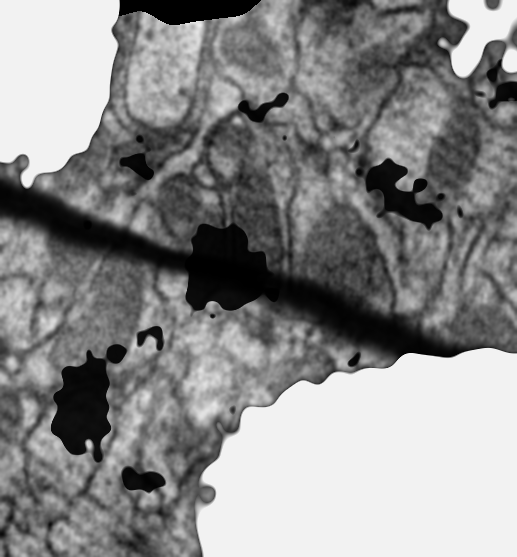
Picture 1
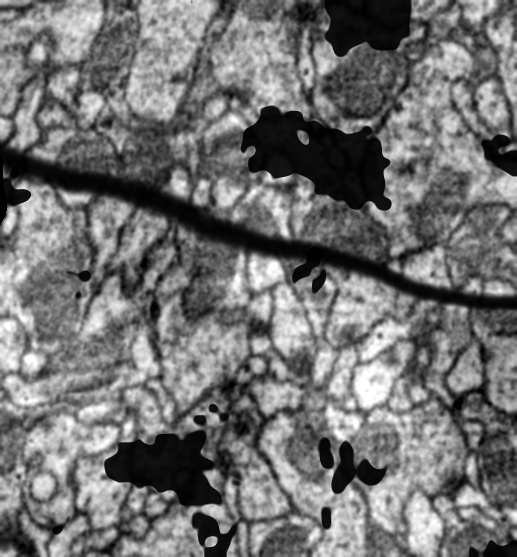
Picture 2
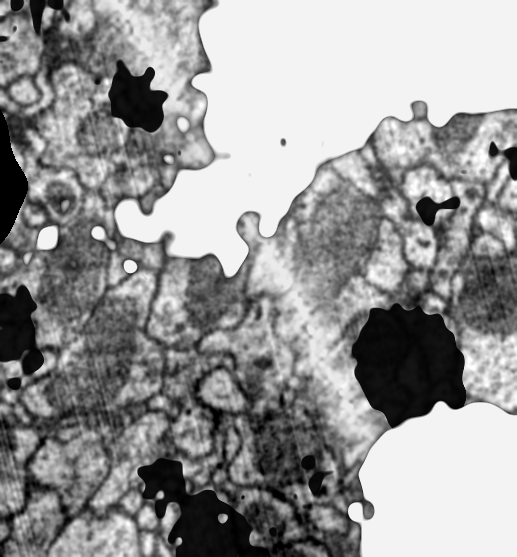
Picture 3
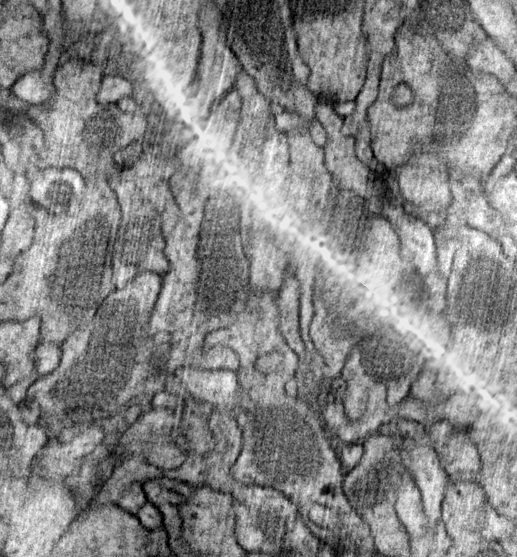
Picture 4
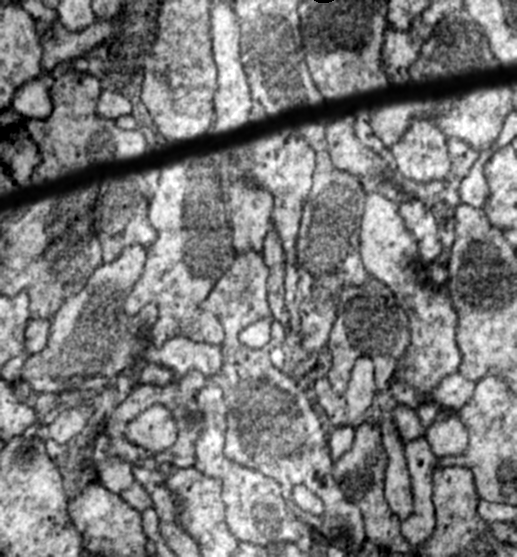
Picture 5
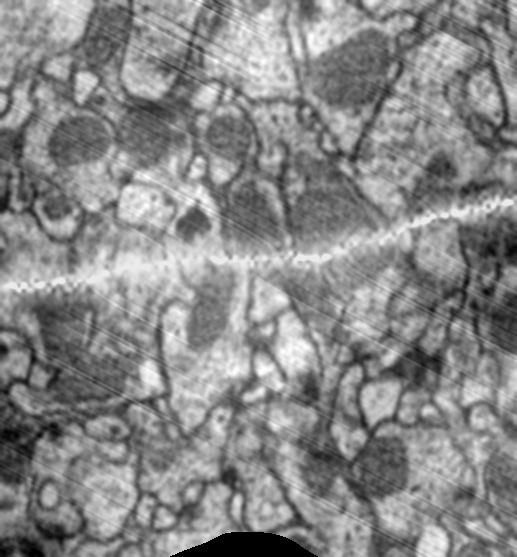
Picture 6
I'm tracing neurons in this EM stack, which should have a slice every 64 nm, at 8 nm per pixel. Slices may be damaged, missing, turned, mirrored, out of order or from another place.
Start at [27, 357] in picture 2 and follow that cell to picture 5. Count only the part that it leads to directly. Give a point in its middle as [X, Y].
[36, 337]

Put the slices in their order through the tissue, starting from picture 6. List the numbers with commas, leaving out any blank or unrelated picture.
6, 2, 1, 3, 4, 5

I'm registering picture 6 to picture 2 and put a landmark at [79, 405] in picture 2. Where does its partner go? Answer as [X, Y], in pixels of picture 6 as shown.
[86, 415]

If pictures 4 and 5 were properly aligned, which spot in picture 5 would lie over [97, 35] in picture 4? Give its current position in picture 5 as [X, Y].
[94, 49]

